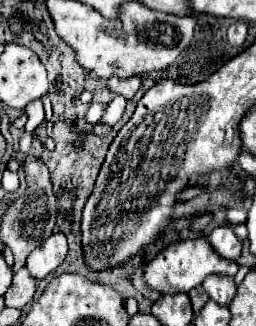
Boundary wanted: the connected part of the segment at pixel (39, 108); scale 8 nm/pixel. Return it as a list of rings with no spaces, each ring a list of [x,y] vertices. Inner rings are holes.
[[[35,99],[31,101],[27,107],[25,107],[25,113],[27,113],[27,123],[25,123],[25,131],[29,133],[35,133],[35,129],[41,125],[41,121],[45,119],[45,111],[43,111],[43,101],[41,99]]]

